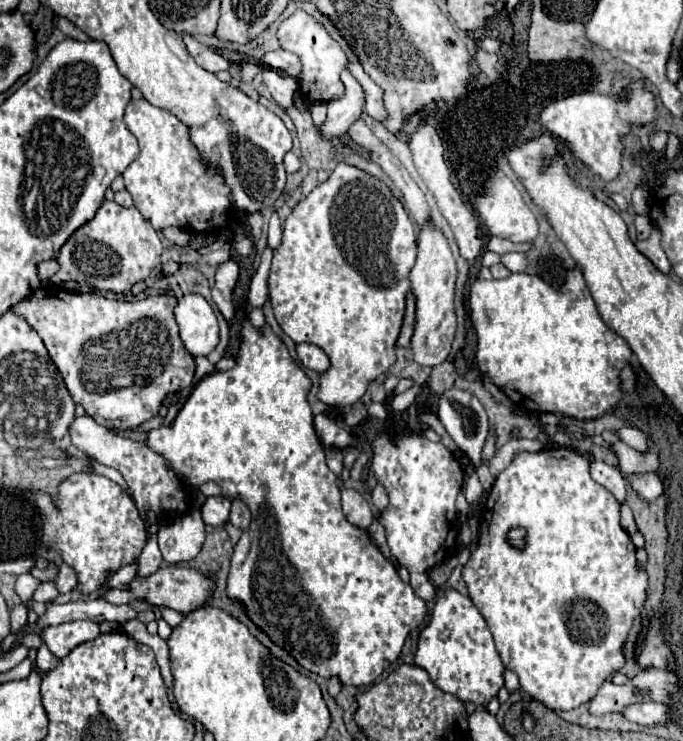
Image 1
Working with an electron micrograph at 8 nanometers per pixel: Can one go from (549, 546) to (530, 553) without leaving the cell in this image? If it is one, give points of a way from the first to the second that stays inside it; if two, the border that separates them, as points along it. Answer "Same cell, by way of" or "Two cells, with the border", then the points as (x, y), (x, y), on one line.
Same cell, by way of (539, 544)

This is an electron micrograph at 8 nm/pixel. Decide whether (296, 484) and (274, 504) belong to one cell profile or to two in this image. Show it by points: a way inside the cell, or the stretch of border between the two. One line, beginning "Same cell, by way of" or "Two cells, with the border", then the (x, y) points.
Same cell, by way of (291, 500)

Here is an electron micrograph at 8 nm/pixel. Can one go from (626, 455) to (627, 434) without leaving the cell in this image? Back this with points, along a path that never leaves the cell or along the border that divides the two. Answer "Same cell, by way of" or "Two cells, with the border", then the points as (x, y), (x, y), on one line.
Two cells, with the border (614, 439), (622, 440), (626, 445), (633, 447), (639, 452), (646, 453), (646, 451), (651, 449)

